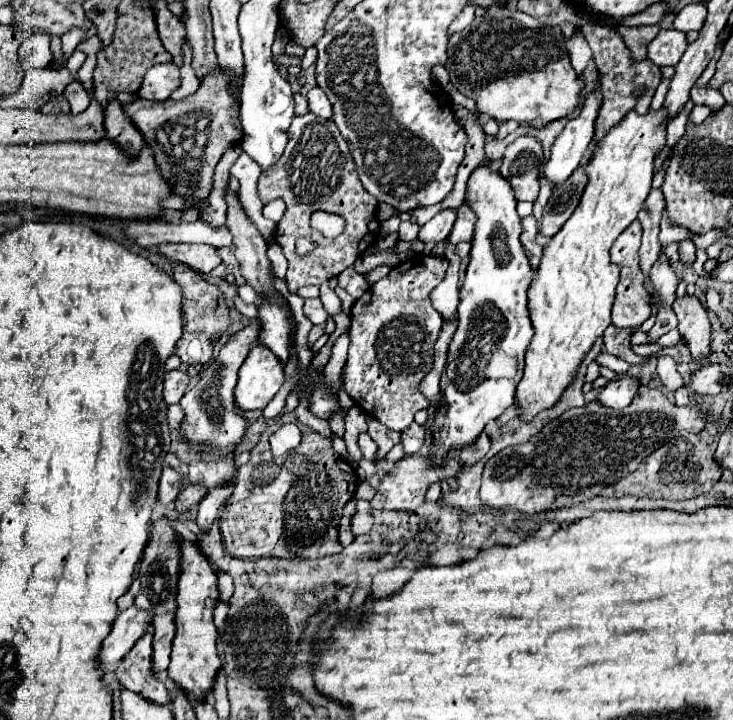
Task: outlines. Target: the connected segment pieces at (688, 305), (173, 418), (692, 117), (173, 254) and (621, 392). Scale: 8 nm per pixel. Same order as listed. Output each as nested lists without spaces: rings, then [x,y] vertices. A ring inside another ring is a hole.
[[[688,294],[684,298],[676,298],[672,308],[678,316],[678,330],[686,340],[692,358],[706,358],[710,354],[710,320],[706,308],[694,296]]]
[[[180,404],[168,406],[168,428],[170,428],[170,432],[176,432],[180,428],[182,418],[184,418],[184,410]]]
[[[694,106],[692,112],[688,114],[688,122],[692,122],[692,124],[702,124],[710,114],[712,114],[712,110],[710,110],[708,106]]]
[[[160,244],[158,252],[174,260],[178,258],[178,262],[198,272],[212,272],[216,266],[222,264],[218,250],[208,244]]]
[[[626,374],[626,376],[618,378],[618,380],[608,382],[608,386],[600,392],[598,400],[604,406],[620,410],[620,408],[624,408],[624,406],[628,406],[632,402],[632,398],[636,396],[638,388],[640,388],[640,380],[636,376]]]

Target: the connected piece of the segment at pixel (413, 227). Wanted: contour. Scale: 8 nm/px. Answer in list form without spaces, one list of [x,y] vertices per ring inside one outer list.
[[[410,221],[401,222],[399,227],[399,236],[402,240],[411,242],[417,240],[420,227]]]

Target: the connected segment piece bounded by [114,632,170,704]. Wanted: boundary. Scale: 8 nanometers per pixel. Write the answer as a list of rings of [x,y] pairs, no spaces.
[[[146,632],[114,670],[118,682],[156,704],[170,704],[170,692],[152,674],[152,632]]]

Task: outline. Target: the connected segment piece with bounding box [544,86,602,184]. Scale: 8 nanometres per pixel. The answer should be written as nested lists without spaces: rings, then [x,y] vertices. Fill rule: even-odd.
[[[596,86],[596,90],[592,90],[586,96],[580,114],[566,124],[566,128],[554,142],[552,156],[544,168],[544,174],[552,184],[564,182],[580,166],[580,160],[594,138],[596,114],[600,112],[600,102],[602,102],[600,86]]]

